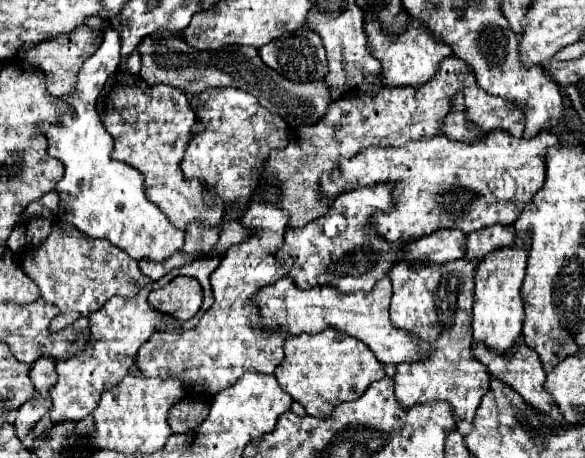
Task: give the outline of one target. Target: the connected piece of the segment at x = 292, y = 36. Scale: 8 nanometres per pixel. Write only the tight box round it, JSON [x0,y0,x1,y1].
[259,29,329,81]

